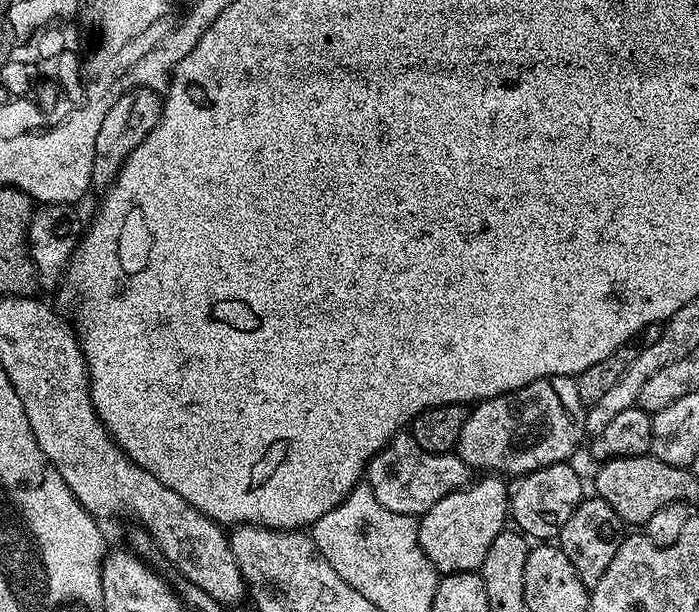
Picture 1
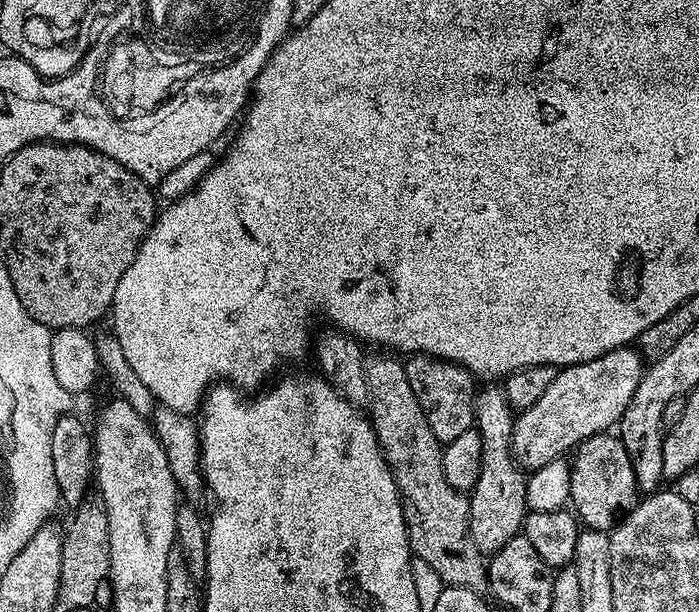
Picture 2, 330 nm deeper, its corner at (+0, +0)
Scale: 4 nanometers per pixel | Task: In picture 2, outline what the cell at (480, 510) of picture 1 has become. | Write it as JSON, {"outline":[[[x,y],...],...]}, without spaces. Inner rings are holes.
{"outline":[[[632,346],[616,348],[612,352],[602,354],[602,358],[594,358],[585,364],[561,367],[554,382],[546,386],[546,394],[542,394],[542,398],[538,398],[534,406],[515,417],[512,425],[512,455],[516,457],[517,464],[524,470],[541,468],[546,466],[546,462],[554,462],[571,453],[583,440],[607,433],[611,424],[612,427],[619,425],[626,406],[630,406],[630,398],[634,398],[638,390],[638,382],[644,376],[645,367],[645,361],[639,351]]]}

